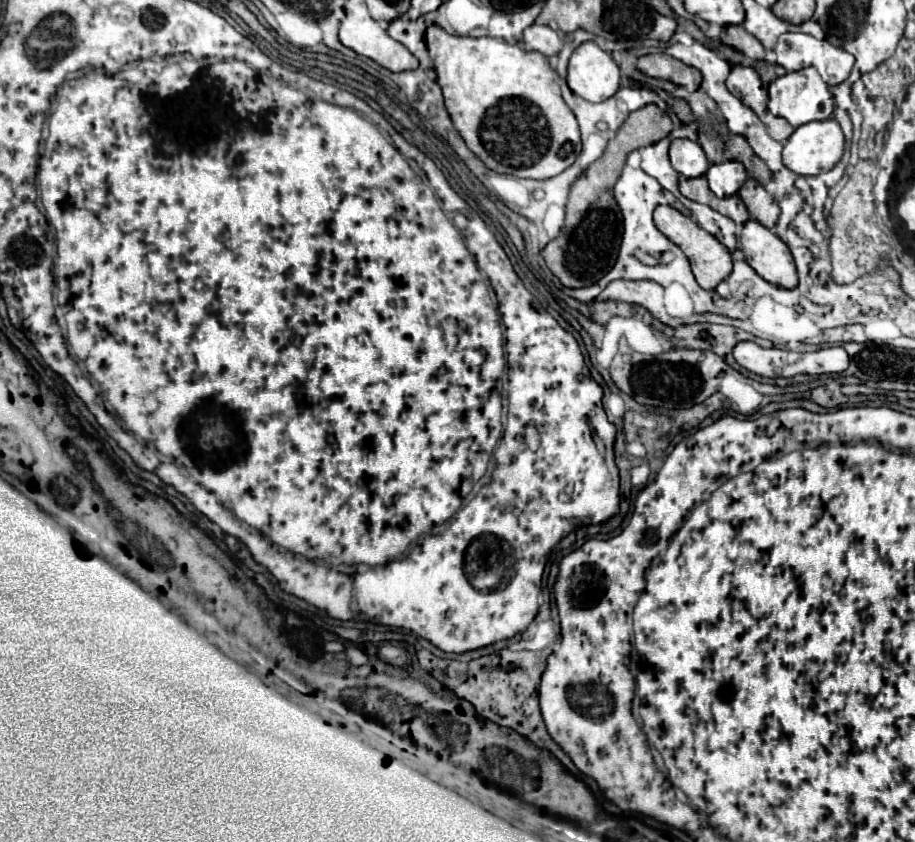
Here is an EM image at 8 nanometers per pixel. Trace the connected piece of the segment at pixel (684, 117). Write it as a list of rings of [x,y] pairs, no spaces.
[[[674,98],[674,102],[670,104],[670,108],[672,108],[672,112],[684,122],[684,124],[690,124],[690,122],[694,122],[694,116],[692,116],[692,110],[690,110],[690,106],[684,102],[684,100],[680,100],[680,98]]]

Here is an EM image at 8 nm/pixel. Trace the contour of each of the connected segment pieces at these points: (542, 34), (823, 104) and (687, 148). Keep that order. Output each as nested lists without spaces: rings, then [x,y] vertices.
[[[532,24],[524,30],[524,50],[536,50],[550,58],[562,50],[562,44],[562,36],[550,26]]]
[[[802,68],[798,72],[776,78],[768,86],[768,96],[768,110],[775,116],[786,118],[794,128],[814,120],[828,120],[834,110],[834,98],[826,82],[818,76],[818,72],[814,72],[814,68]]]
[[[672,140],[670,162],[672,168],[686,178],[698,178],[708,170],[708,160],[704,150],[700,148],[700,144],[692,140]]]

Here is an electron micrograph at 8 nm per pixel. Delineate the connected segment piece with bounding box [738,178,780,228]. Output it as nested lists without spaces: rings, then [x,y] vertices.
[[[748,178],[738,194],[748,208],[750,218],[758,220],[766,228],[774,228],[774,224],[778,220],[778,214],[780,214],[780,208],[776,204],[776,200],[764,190],[762,184]]]

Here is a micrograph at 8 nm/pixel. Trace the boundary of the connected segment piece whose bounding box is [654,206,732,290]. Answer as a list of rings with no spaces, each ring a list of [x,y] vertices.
[[[658,206],[654,210],[654,224],[656,228],[668,238],[672,240],[690,260],[692,264],[692,272],[696,282],[704,288],[704,290],[714,290],[722,280],[726,280],[732,272],[732,256],[726,250],[726,246],[722,246],[712,234],[708,234],[706,230],[702,230],[698,224],[692,222],[692,218],[680,214],[676,208],[672,206]]]

